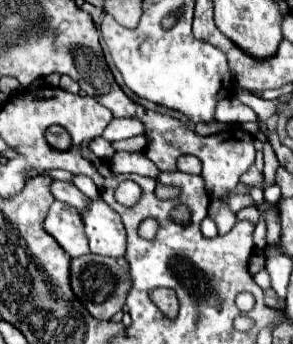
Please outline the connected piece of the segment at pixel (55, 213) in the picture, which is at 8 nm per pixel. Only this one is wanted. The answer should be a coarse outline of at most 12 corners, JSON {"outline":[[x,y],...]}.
{"outline":[[55,202],[45,230],[71,258],[89,254],[85,224]]}

